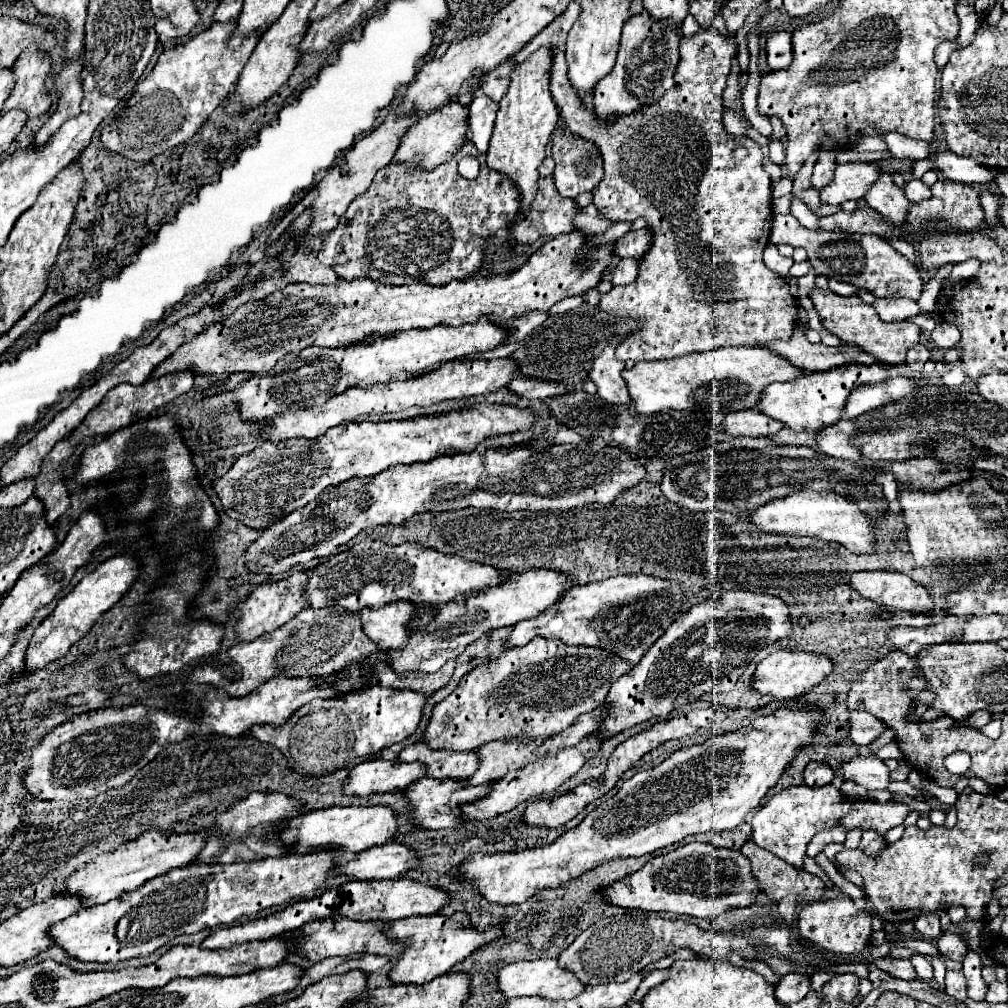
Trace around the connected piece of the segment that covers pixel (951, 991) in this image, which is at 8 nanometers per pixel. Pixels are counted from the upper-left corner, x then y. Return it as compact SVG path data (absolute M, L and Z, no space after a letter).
M946 971L944 977L944 991L952 997L956 997L960 1003L968 997L966 995L966 981L964 981L964 973L962 971Z

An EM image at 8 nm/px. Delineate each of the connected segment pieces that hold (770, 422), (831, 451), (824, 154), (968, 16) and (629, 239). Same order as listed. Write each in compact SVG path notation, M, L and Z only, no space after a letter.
M746 409L728 413L724 417L724 431L732 437L748 435L748 437L768 437L778 433L784 427L782 421L770 419L768 415L762 415L758 409Z
M838 421L834 427L826 427L818 433L818 443L820 451L836 457L836 459L848 459L858 463L862 457L862 451L852 445L850 441L850 431L852 431L852 421Z
M822 149L820 157L814 165L814 173L812 173L812 187L816 191L820 191L822 187L826 187L832 181L834 169L836 169L836 161L834 161L836 149Z
M958 1L956 11L958 11L958 17L960 17L960 37L958 37L958 41L960 41L962 47L968 47L972 43L972 39L974 39L974 31L976 31L976 27L980 23L980 17L976 15L972 5L962 3L962 1Z
M640 229L640 231L630 231L622 239L618 239L614 243L614 253L618 257L640 259L646 253L648 247L650 247L650 231L648 229Z

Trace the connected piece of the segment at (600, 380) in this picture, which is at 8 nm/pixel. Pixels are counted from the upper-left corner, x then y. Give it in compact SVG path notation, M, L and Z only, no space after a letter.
M606 347L598 359L594 359L590 369L590 379L598 387L598 395L608 403L630 403L626 381L622 379L624 363L616 361L614 347Z

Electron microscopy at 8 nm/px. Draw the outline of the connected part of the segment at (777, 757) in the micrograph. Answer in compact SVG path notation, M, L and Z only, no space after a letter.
M802 697L802 703L796 709L780 707L768 717L758 717L754 725L748 725L744 729L726 735L716 735L700 745L682 747L680 751L664 759L658 767L640 771L630 779L626 779L614 795L606 797L594 811L590 811L582 819L578 827L566 831L554 843L538 849L520 851L520 853L492 853L492 855L476 853L462 863L460 871L466 879L472 879L478 885L480 893L492 903L502 903L502 905L524 903L538 889L564 885L566 881L596 867L604 859L640 857L656 849L668 847L672 843L678 843L684 837L694 833L734 829L744 821L748 811L760 805L768 789L776 785L776 781L782 777L782 773L794 761L794 757L814 741L814 737L818 735L818 723L822 719L824 719L824 707L806 701Z

